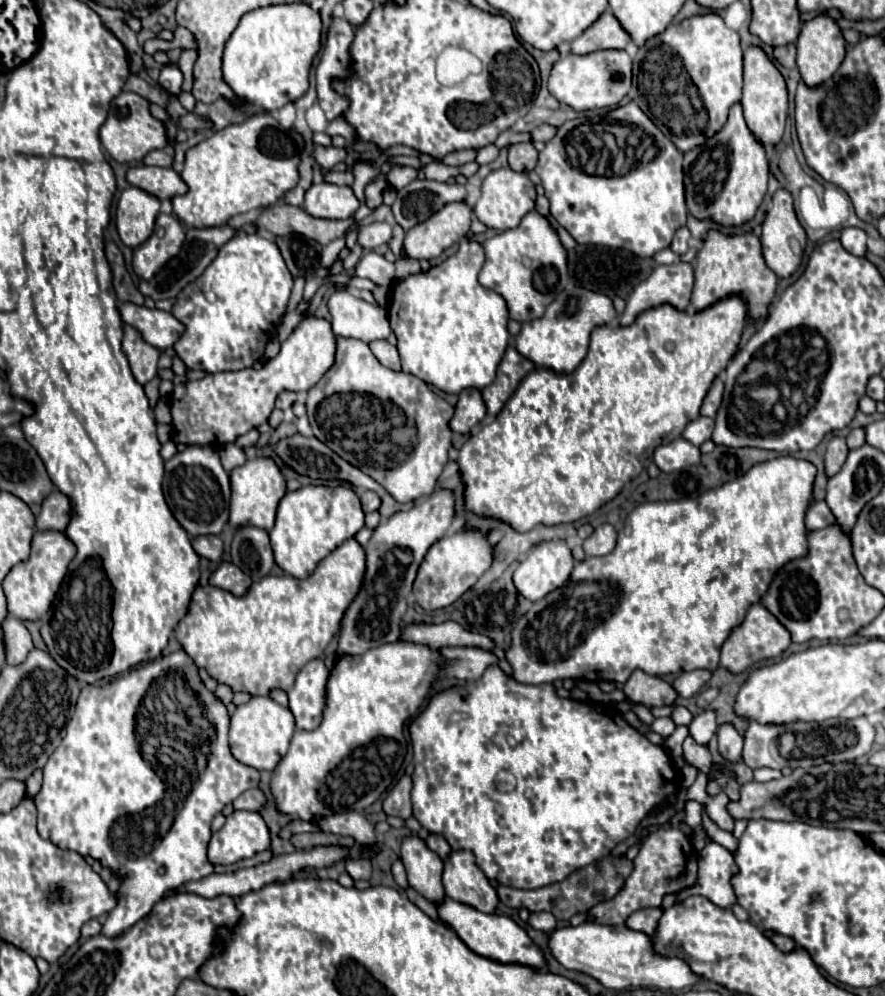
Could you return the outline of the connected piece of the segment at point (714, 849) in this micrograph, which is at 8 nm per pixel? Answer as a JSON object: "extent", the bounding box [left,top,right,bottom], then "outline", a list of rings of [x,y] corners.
{"extent":[675,843,737,907],"outline":[[[709,843],[699,855],[697,883],[681,891],[675,903],[681,903],[689,895],[703,895],[719,907],[733,907],[737,899],[729,879],[733,879],[733,855],[725,847]]]}

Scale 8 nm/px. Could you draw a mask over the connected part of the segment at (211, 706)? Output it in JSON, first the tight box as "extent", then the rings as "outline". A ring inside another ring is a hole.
{"extent":[34,651,259,937],"outline":[[[175,651],[175,653],[171,653],[171,655],[167,655],[167,657],[159,657],[159,659],[155,659],[155,661],[151,661],[151,663],[147,663],[147,665],[141,665],[141,667],[137,667],[137,669],[131,669],[129,673],[125,673],[123,677],[119,677],[119,679],[115,679],[113,683],[109,683],[109,685],[105,685],[105,687],[97,687],[97,685],[85,685],[83,689],[81,689],[81,695],[79,695],[79,699],[77,699],[77,707],[75,707],[75,715],[73,715],[73,719],[69,721],[69,727],[67,727],[67,735],[65,735],[65,739],[61,741],[61,745],[55,749],[55,753],[49,757],[49,761],[47,761],[47,765],[45,765],[45,769],[43,769],[43,787],[41,787],[41,791],[39,791],[39,795],[34,798],[34,803],[37,809],[37,813],[39,813],[39,817],[37,817],[37,829],[39,829],[39,835],[43,837],[43,839],[47,839],[47,841],[51,841],[53,845],[57,845],[57,847],[61,847],[61,849],[71,849],[71,851],[77,851],[79,855],[89,855],[89,857],[93,857],[93,859],[97,859],[103,867],[109,867],[117,877],[123,877],[123,883],[121,883],[121,889],[119,889],[119,893],[117,893],[117,907],[113,907],[113,911],[109,911],[109,917],[107,917],[107,921],[105,921],[105,925],[103,925],[103,935],[107,935],[107,937],[117,937],[117,935],[121,935],[123,931],[127,931],[131,925],[135,925],[139,919],[143,919],[151,909],[153,909],[153,905],[157,903],[157,901],[161,901],[163,899],[163,895],[167,895],[171,889],[177,889],[177,887],[181,887],[181,885],[185,885],[185,883],[189,883],[189,881],[199,881],[199,879],[203,879],[203,877],[207,877],[207,875],[211,875],[213,873],[213,865],[207,861],[207,843],[209,843],[209,839],[211,839],[211,819],[227,805],[227,803],[233,803],[243,791],[247,791],[247,789],[253,789],[253,787],[257,787],[259,785],[259,771],[257,769],[253,769],[253,767],[247,767],[247,765],[243,765],[243,763],[239,763],[233,755],[231,755],[231,751],[229,751],[229,745],[227,745],[227,733],[229,733],[229,711],[227,711],[227,707],[225,707],[225,703],[215,695],[215,693],[211,693],[205,685],[203,685],[203,681],[201,681],[201,677],[199,677],[199,669],[197,669],[197,665],[193,663],[193,659],[189,659],[189,655],[185,655],[185,651]],[[165,671],[179,671],[179,673],[183,673],[185,675],[185,679],[187,679],[187,687],[199,697],[199,701],[205,705],[205,709],[207,709],[207,713],[205,713],[205,709],[203,709],[203,705],[197,701],[197,697],[193,695],[193,693],[187,693],[183,687],[185,687],[185,683],[181,681],[181,685],[173,685],[171,683],[171,679],[169,677],[165,677]],[[167,793],[171,793],[171,811],[173,811],[173,821],[171,821],[171,829],[167,829],[167,831],[159,831],[159,837],[157,835],[151,835],[151,845],[149,845],[149,841],[143,845],[137,845],[137,847],[121,847],[121,845],[117,845],[117,823],[119,823],[119,817],[133,817],[135,813],[141,813],[145,807],[151,807],[151,805],[155,805],[157,801],[163,801],[165,797],[167,797]]]}

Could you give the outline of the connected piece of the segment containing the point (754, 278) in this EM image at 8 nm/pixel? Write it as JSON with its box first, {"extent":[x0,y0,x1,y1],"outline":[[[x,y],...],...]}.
{"extent":[691,229,777,317],"outline":[[[709,229],[703,245],[695,257],[695,287],[691,303],[697,311],[707,309],[715,301],[739,293],[749,305],[749,317],[767,315],[769,303],[775,297],[777,275],[767,267],[761,255],[761,241],[753,233],[741,235],[725,235],[717,229]]]}

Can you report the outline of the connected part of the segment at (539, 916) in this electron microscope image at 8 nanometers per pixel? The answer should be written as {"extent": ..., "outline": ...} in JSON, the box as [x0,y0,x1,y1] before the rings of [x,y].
{"extent":[529,911,557,933],"outline":[[[547,911],[531,913],[531,915],[529,915],[529,925],[531,925],[531,927],[535,927],[535,929],[539,929],[539,931],[549,933],[549,931],[553,931],[553,929],[555,929],[557,919],[555,919],[551,913],[547,913]]]}

